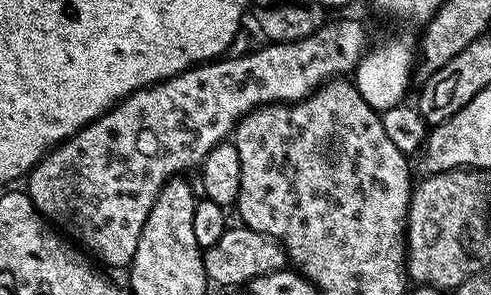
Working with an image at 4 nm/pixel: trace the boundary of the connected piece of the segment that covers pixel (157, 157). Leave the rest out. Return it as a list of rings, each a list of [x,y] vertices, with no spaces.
[[[336,18],[333,22],[326,20],[318,32],[302,40],[268,42],[237,58],[224,56],[183,70],[165,82],[143,86],[59,146],[53,146],[26,175],[28,198],[39,214],[79,243],[89,255],[97,254],[108,266],[127,268],[132,265],[134,248],[138,248],[142,224],[146,224],[146,216],[150,216],[150,208],[154,208],[154,200],[169,178],[188,172],[184,170],[195,171],[210,150],[225,141],[235,131],[237,122],[251,110],[258,106],[301,102],[333,78],[351,75],[369,49],[368,30],[358,19]]]

